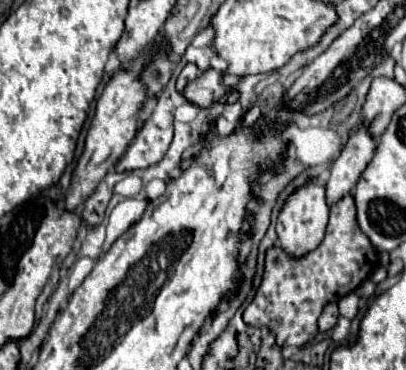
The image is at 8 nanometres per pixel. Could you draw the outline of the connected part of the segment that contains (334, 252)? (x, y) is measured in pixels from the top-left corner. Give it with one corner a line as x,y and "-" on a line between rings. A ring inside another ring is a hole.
353,194
337,200
331,206
331,218
323,242
315,250
299,258
287,254
279,244
273,244
267,250
261,286
257,288
253,300
243,312
245,324
253,328
267,326
275,334
281,348
305,346
315,340
317,318
321,310
327,304
347,296
349,292
355,292
361,282
365,282
379,266
379,250
359,228
355,212
357,208

